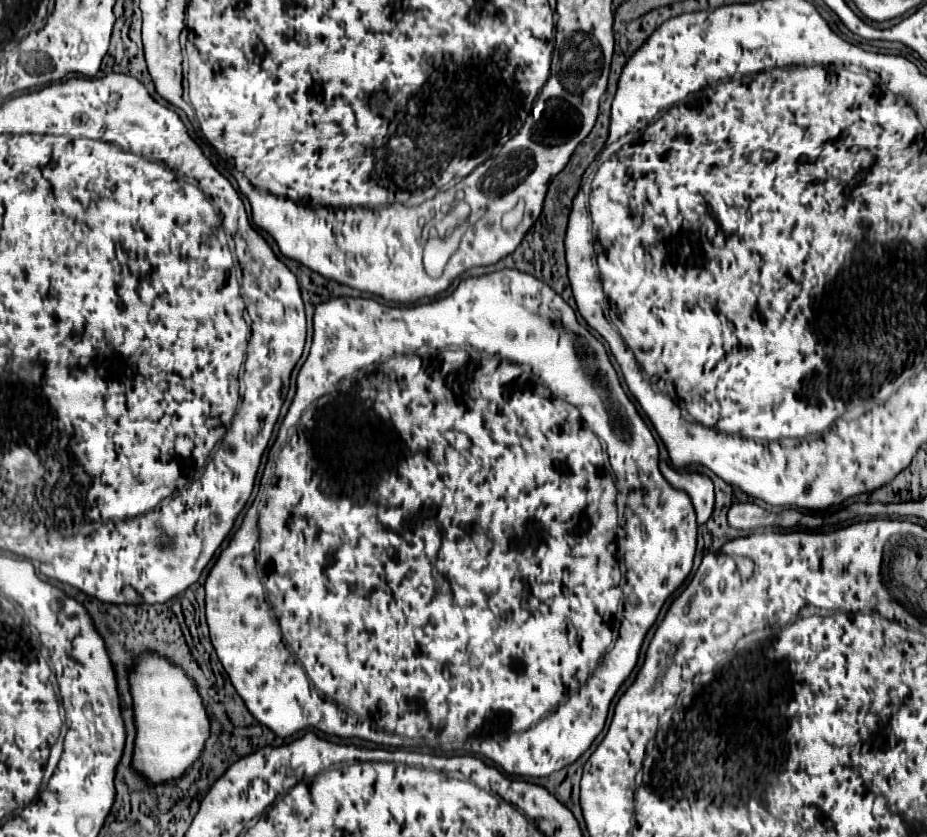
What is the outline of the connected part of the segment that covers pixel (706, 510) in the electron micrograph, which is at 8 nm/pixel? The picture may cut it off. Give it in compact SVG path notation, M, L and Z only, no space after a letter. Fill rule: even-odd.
M660 460L660 472L674 488L684 490L690 496L696 516L698 516L698 524L704 524L714 510L712 480L704 474L678 474L678 470L670 468L664 460Z

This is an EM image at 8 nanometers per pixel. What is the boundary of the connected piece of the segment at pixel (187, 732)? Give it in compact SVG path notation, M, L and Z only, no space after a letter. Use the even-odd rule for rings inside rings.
M144 654L130 674L130 688L134 694L134 716L138 736L134 746L134 766L146 774L150 782L166 782L180 778L188 766L200 756L210 734L210 720L194 682L182 668L170 664L158 654Z

